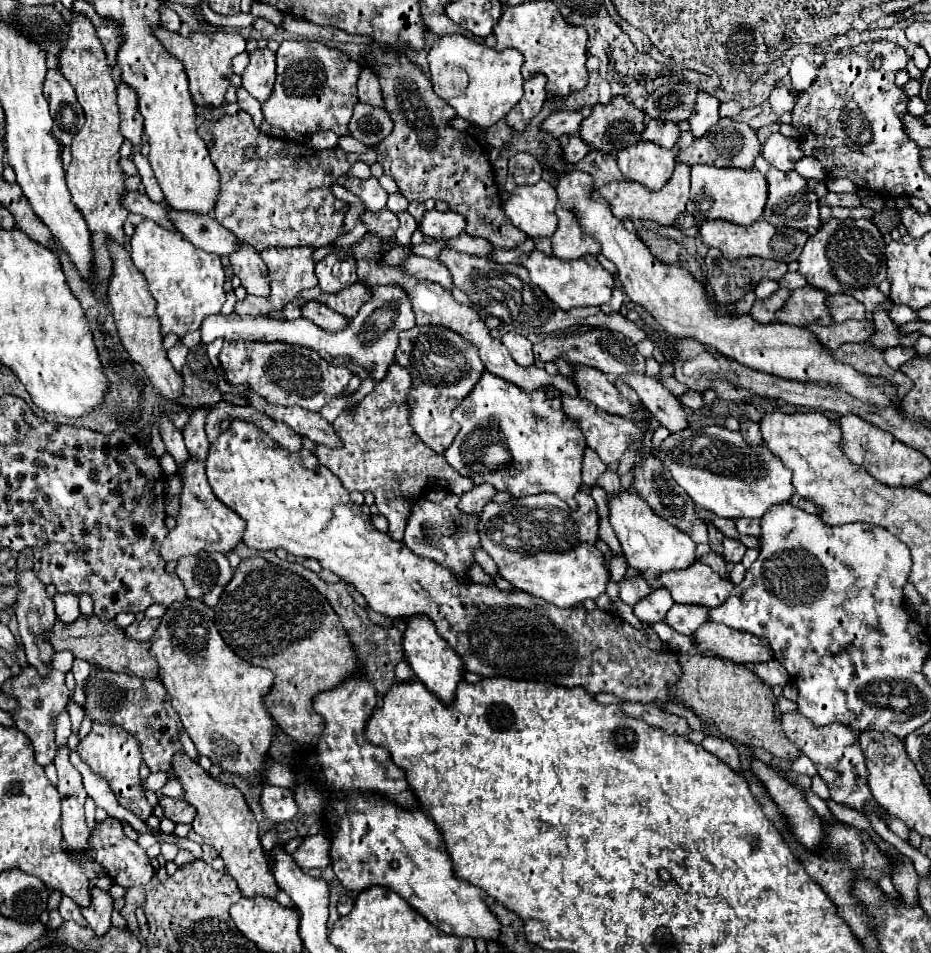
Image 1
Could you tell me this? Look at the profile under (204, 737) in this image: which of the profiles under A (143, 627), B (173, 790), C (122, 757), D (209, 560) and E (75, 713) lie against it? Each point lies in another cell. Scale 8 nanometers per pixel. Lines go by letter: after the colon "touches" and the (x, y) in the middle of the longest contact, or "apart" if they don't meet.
A: touches (155, 630)
B: apart
C: apart
D: touches (193, 598)
E: apart

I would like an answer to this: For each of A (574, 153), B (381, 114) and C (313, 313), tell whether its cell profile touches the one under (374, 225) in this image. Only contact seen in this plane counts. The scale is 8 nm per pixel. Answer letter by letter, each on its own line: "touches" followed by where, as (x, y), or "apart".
A: apart
B: apart
C: apart

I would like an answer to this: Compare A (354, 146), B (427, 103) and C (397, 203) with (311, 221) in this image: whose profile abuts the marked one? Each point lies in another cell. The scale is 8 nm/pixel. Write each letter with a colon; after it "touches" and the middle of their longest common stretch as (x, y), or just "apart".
A: touches (351, 152)
B: touches (376, 154)
C: apart

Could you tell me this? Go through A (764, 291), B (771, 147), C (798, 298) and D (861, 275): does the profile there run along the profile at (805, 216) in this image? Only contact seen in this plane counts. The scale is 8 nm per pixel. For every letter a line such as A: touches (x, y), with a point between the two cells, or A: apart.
A: apart
B: touches (780, 169)
C: apart
D: touches (817, 230)

